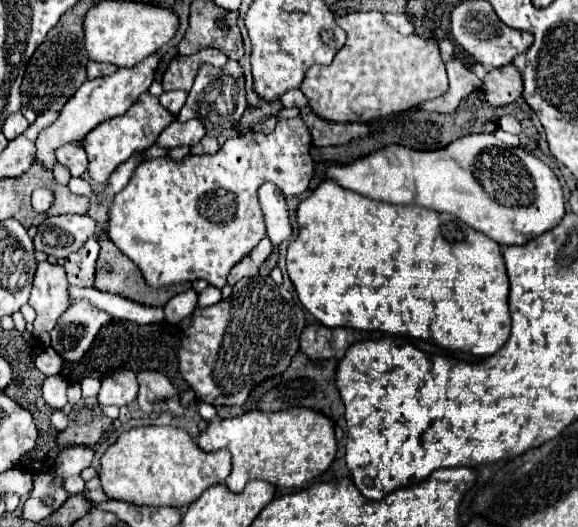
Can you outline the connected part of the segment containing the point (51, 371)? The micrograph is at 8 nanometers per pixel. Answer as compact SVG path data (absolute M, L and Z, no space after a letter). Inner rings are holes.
M46 348L42 354L36 356L34 360L34 366L44 374L44 376L56 376L60 374L62 366L64 366L64 358L54 352L54 348Z

